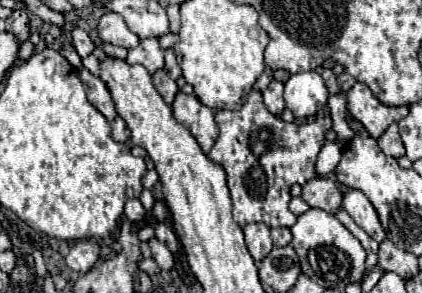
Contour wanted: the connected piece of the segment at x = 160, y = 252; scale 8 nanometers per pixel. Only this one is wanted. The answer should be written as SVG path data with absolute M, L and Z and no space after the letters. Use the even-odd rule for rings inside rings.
M156 238L148 240L148 244L150 244L150 248L152 248L152 258L156 260L156 264L158 264L160 268L164 268L164 270L170 270L170 268L174 266L172 252L170 252L162 242L158 242Z

